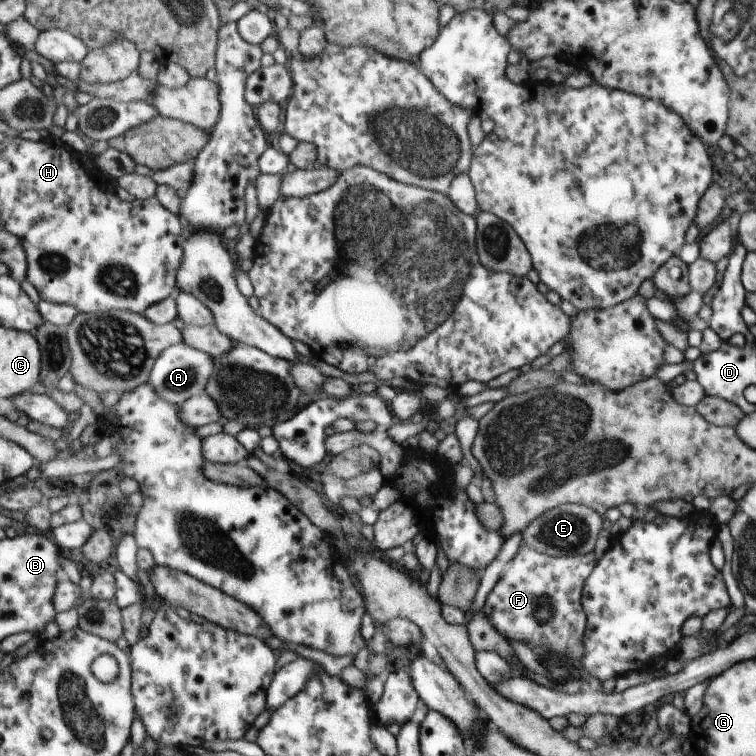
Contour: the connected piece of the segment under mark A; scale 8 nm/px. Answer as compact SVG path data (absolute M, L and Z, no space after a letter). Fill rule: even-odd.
M188 343L170 346L161 353L153 367L152 377L149 382L153 384L157 394L165 398L167 402L173 402L177 406L183 405L191 397L201 395L208 389L209 381L218 370L216 358L202 350L197 350Z

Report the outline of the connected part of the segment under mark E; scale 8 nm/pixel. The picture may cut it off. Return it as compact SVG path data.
M563 503L547 509L523 528L523 538L534 551L554 556L584 555L593 552L595 539L601 530L601 516L591 508L573 503Z

